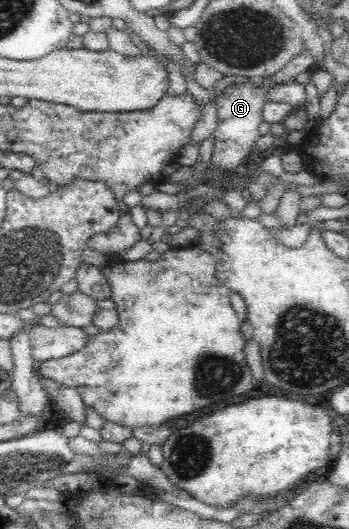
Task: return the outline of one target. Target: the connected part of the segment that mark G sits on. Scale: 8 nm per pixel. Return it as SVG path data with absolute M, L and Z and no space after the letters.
M303 44L300 54L288 60L284 68L274 72L272 76L262 76L258 82L250 78L247 82L234 82L229 84L217 100L218 126L216 127L213 138L214 148L211 157L211 167L219 169L221 172L229 170L235 171L245 167L244 159L251 154L260 136L258 125L263 121L262 107L270 100L267 100L267 92L280 83L296 81L296 76L300 72L312 71L315 69L314 57L311 50Z

